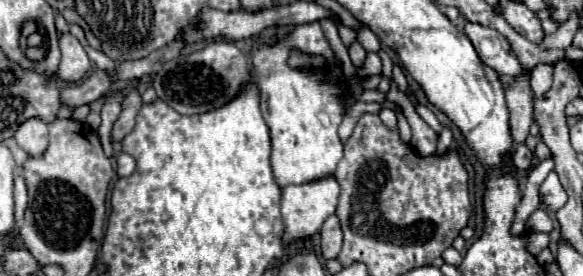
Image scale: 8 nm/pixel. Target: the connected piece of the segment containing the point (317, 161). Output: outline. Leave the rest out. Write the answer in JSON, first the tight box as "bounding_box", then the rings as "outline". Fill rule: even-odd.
{"bounding_box":[252,24,350,186],"outline":[[[300,24],[294,26],[288,36],[282,40],[276,40],[274,44],[264,44],[264,42],[254,42],[252,44],[252,74],[254,82],[260,88],[260,108],[262,116],[270,128],[270,142],[272,142],[272,172],[276,178],[278,186],[288,186],[288,184],[304,184],[312,182],[318,178],[324,178],[328,174],[334,174],[336,164],[344,156],[344,144],[338,136],[338,126],[346,114],[346,104],[344,100],[350,94],[350,80],[346,78],[342,70],[342,62],[334,56],[332,46],[328,44],[320,24]],[[298,50],[300,54],[312,54],[312,56],[322,56],[326,60],[326,68],[292,68],[288,64],[290,52]]]}

